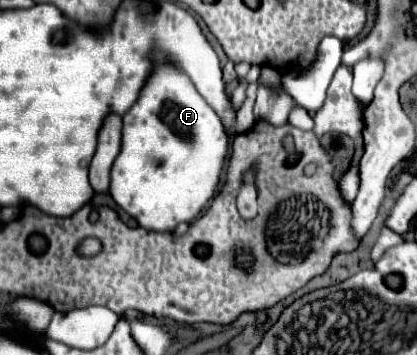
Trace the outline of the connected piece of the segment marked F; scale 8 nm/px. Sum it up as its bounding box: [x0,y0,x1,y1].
[109,53,229,233]

